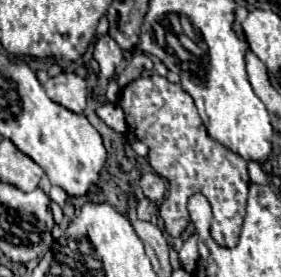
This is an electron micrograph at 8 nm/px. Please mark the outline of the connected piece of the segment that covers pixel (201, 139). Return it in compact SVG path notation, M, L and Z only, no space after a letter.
M150 75L146 79L134 79L120 91L118 105L126 115L130 135L148 145L146 163L168 181L168 197L160 203L158 211L164 219L164 229L170 237L180 237L188 227L188 197L202 193L212 205L212 239L220 247L236 247L248 199L248 165L238 155L232 155L226 147L220 147L214 139L208 139L204 123L192 103L192 97L166 77Z

